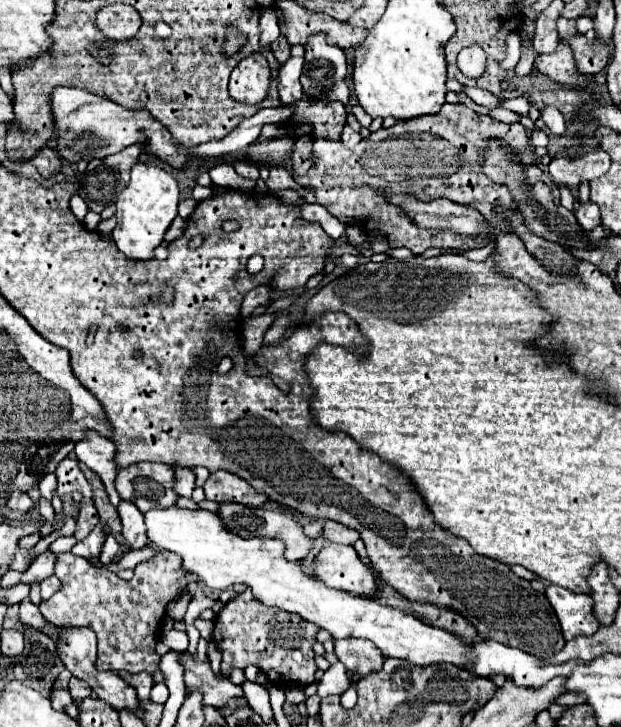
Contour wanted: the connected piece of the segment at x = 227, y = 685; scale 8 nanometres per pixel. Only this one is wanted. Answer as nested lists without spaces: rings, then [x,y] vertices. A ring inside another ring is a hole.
[[[200,638],[196,658],[190,658],[188,654],[182,656],[184,680],[188,686],[188,694],[194,690],[200,690],[204,694],[204,702],[220,710],[228,700],[240,700],[244,692],[240,686],[232,684],[230,680],[222,680],[222,678],[218,680],[214,676],[206,658],[206,650],[208,650],[208,640]]]

